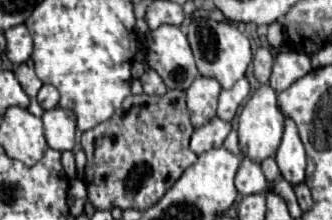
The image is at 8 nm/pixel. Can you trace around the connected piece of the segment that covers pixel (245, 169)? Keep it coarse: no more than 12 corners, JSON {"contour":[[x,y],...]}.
{"contour":[[245,156],[235,186],[243,196],[265,192],[259,162]]}

